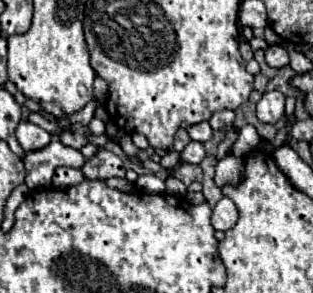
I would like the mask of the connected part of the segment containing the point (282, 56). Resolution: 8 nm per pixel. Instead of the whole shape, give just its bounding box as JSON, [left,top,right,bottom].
[266,45,290,69]

